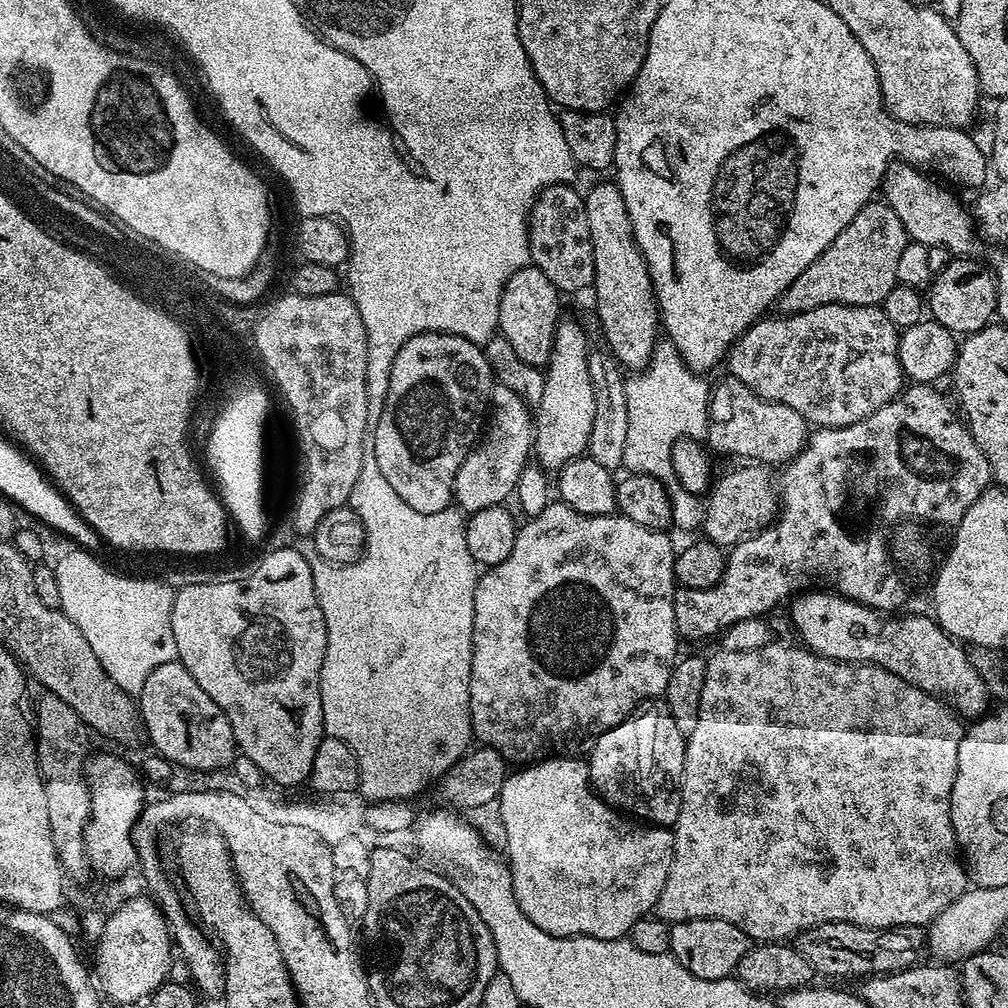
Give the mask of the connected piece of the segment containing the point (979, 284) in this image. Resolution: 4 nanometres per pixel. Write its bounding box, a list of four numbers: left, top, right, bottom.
[926,258,996,334]

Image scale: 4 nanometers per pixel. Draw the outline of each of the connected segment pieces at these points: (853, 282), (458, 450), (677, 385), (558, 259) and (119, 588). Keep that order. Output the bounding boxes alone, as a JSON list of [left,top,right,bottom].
[[779,202,910,316],[370,332,494,514],[623,338,710,482],[528,184,594,293],[55,546,177,694]]

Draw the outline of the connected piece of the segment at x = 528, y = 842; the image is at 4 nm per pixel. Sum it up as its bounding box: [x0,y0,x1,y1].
[498,756,675,940]

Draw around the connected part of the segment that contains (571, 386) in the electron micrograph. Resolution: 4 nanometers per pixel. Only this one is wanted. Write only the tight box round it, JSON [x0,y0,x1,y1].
[534,319,594,470]

